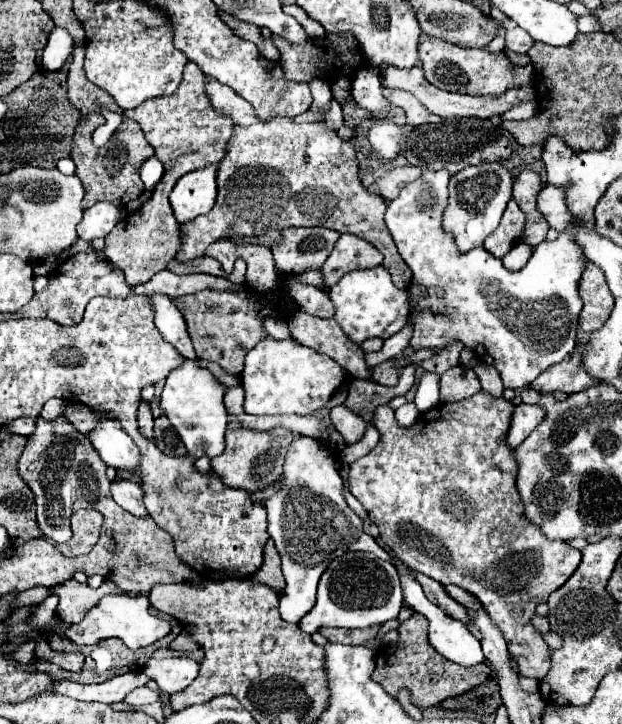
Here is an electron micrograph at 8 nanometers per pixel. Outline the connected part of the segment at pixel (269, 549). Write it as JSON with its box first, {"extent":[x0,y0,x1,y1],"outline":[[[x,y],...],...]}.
{"extent":[250,540,284,594],"outline":[[[270,540],[266,542],[264,564],[260,566],[260,570],[250,580],[258,582],[258,584],[264,584],[278,594],[284,590],[284,576],[282,576],[282,570],[280,570],[280,556],[278,556],[278,550],[276,550],[274,542],[270,542]]]}

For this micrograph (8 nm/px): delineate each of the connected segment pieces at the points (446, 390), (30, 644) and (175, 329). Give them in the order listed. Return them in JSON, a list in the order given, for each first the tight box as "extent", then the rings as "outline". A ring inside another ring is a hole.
[{"extent":[440,366,480,402],"outline":[[[454,366],[440,374],[440,402],[458,402],[466,400],[480,390],[480,382],[472,368]]]},{"extent":[14,638,36,664],"outline":[[[32,638],[32,640],[28,640],[28,642],[24,644],[24,648],[20,648],[20,650],[14,654],[14,658],[16,658],[20,664],[30,664],[32,658],[34,658],[34,646],[36,646],[36,640]]]},{"extent":[148,294,196,360],"outline":[[[150,294],[148,300],[154,312],[154,324],[162,334],[162,338],[166,338],[166,342],[170,342],[182,356],[186,356],[188,360],[194,360],[196,352],[188,336],[186,320],[182,312],[176,308],[174,298],[166,294]]]}]

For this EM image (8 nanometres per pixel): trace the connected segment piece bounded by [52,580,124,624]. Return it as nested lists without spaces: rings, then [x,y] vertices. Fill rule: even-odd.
[[[68,580],[52,588],[52,594],[60,596],[56,608],[60,618],[68,624],[78,624],[86,616],[86,612],[92,610],[106,594],[124,594],[124,590],[114,586],[114,582],[104,582],[100,588],[90,588],[88,584]]]

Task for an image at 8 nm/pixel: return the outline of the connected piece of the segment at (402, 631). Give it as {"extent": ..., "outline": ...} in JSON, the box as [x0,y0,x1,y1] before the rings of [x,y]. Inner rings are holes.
{"extent":[372,612,490,706],"outline":[[[414,612],[406,622],[398,628],[398,642],[394,646],[378,648],[376,652],[376,670],[372,674],[374,682],[382,684],[384,690],[396,696],[400,686],[406,686],[412,692],[412,702],[416,706],[436,706],[450,696],[460,696],[470,688],[478,686],[490,676],[488,662],[480,662],[476,666],[458,666],[442,654],[438,654],[428,642],[428,618]]]}

